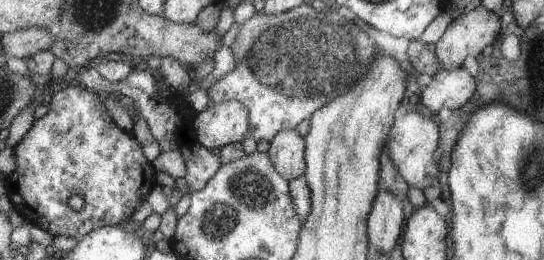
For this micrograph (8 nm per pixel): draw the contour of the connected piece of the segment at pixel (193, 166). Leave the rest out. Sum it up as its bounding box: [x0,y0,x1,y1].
[77,65,221,193]

